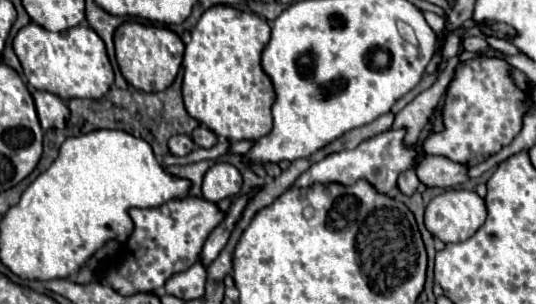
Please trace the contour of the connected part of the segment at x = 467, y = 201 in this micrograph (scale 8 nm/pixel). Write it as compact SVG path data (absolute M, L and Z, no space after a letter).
M452 189L436 195L424 215L428 231L444 243L470 239L486 221L484 199L476 191Z

